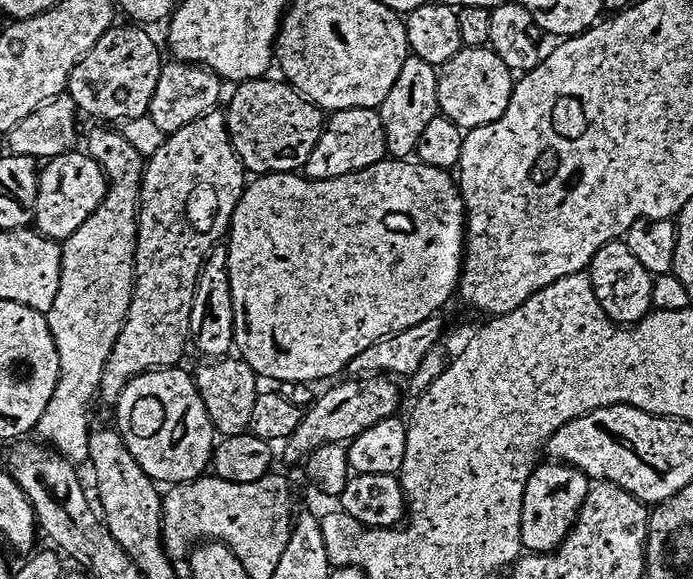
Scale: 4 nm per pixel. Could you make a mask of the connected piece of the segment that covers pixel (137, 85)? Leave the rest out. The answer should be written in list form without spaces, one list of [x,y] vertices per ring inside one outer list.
[[[124,22],[124,25],[108,28],[94,46],[80,61],[70,70],[66,92],[72,96],[73,102],[81,113],[89,112],[92,116],[97,116],[100,122],[110,122],[108,120],[136,120],[147,117],[148,103],[154,94],[154,86],[158,86],[160,77],[160,48],[152,41],[152,36],[147,27],[137,26],[132,22]]]

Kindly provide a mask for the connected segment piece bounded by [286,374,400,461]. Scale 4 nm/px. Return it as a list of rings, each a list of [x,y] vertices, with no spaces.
[[[388,374],[344,378],[341,384],[326,389],[321,396],[319,393],[312,403],[307,405],[298,426],[291,436],[287,437],[289,458],[303,461],[314,449],[324,444],[351,442],[375,423],[395,417],[398,412],[396,407],[400,404],[400,392],[395,383],[397,384],[397,381]]]

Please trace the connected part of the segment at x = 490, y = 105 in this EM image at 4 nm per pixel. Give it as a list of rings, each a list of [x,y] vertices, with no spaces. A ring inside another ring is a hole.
[[[488,46],[461,47],[460,52],[439,69],[438,75],[439,111],[461,130],[492,124],[504,113],[512,97],[514,73]]]

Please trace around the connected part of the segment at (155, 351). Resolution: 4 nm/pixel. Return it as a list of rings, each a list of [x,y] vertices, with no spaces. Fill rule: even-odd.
[[[213,110],[202,114],[198,118],[194,118],[194,122],[167,133],[161,140],[164,141],[153,150],[152,157],[150,155],[147,157],[144,165],[144,174],[139,177],[140,194],[136,213],[136,255],[132,266],[132,300],[128,303],[128,313],[124,319],[124,324],[120,328],[118,338],[106,358],[106,366],[100,375],[98,389],[99,399],[101,401],[104,399],[108,406],[115,405],[116,399],[122,394],[124,387],[138,374],[148,372],[152,368],[170,368],[181,363],[180,359],[184,356],[184,347],[187,346],[188,348],[190,344],[189,320],[191,318],[192,299],[195,296],[196,284],[199,282],[200,270],[204,264],[205,256],[225,239],[232,222],[234,210],[238,206],[240,196],[246,187],[246,179],[244,180],[246,169],[244,163],[238,158],[231,140],[228,139],[228,117],[223,111]]]

